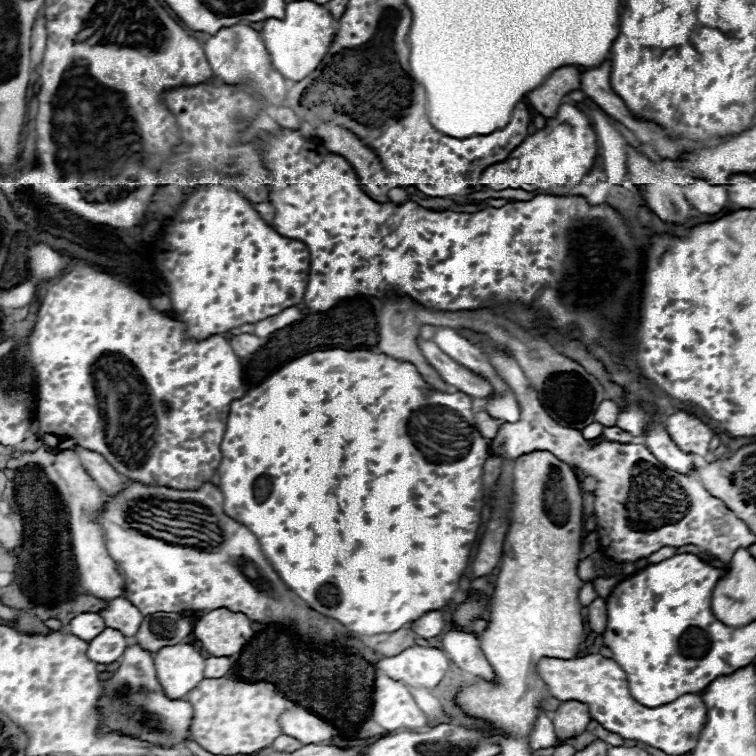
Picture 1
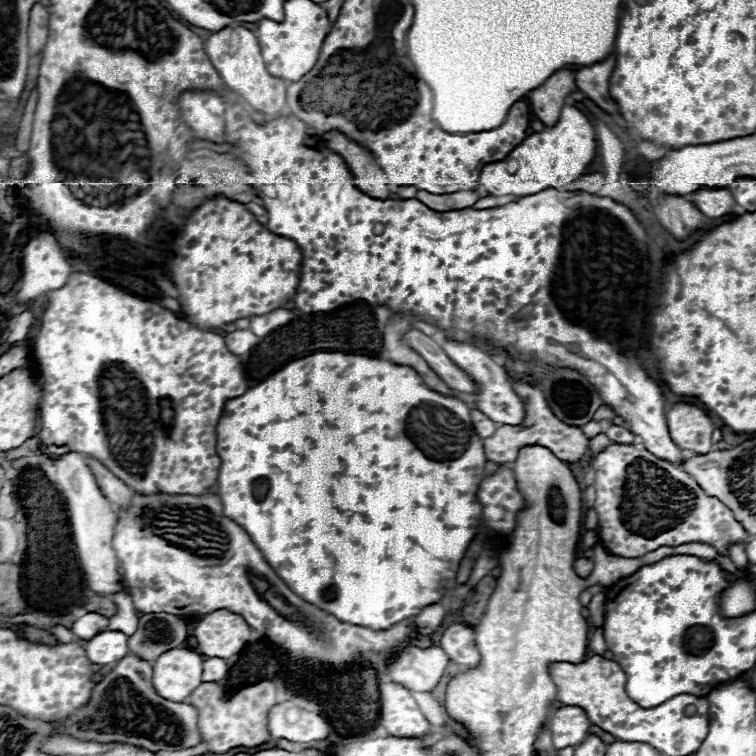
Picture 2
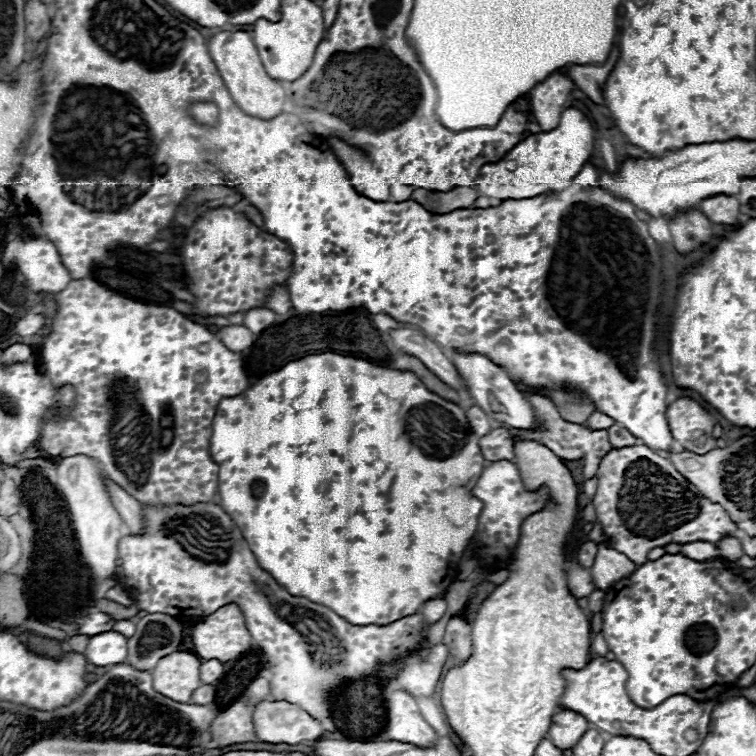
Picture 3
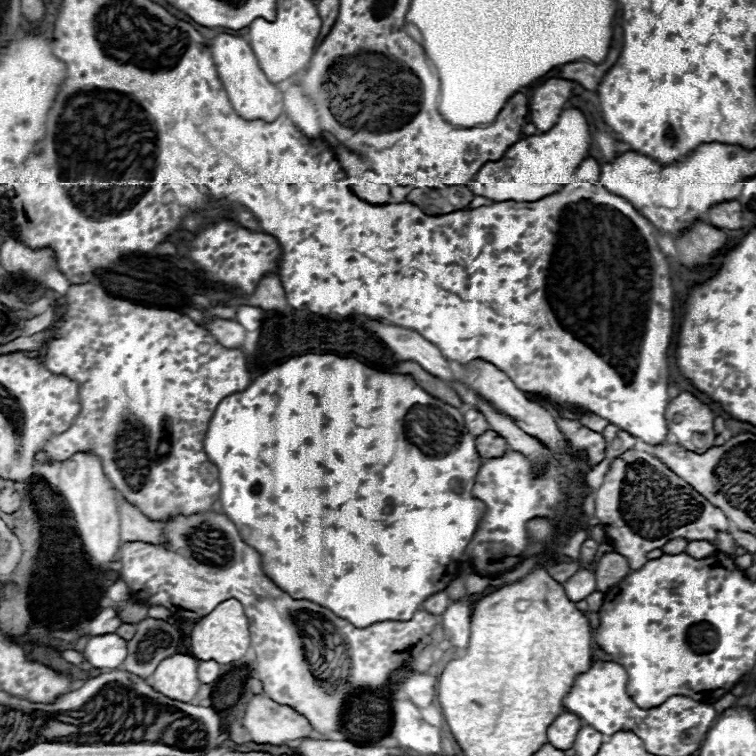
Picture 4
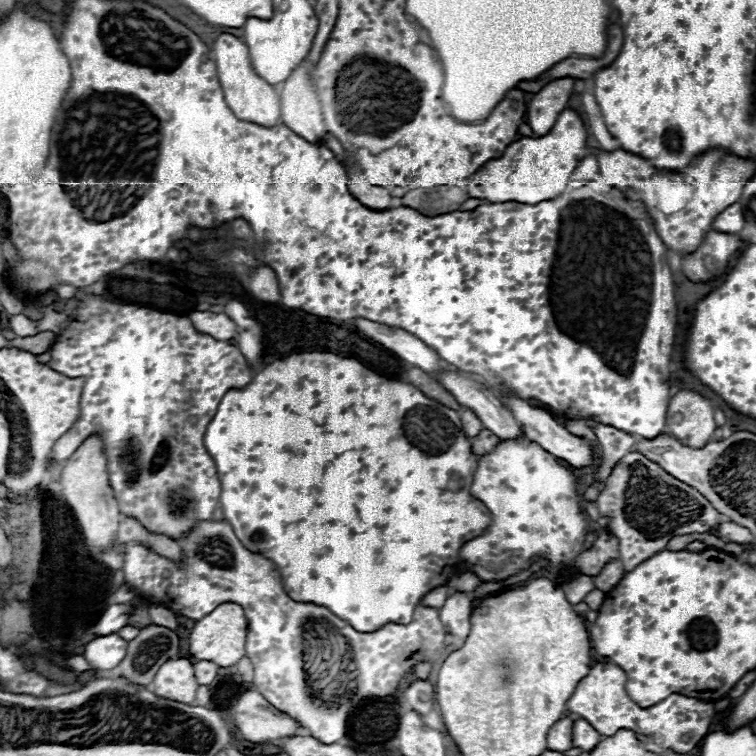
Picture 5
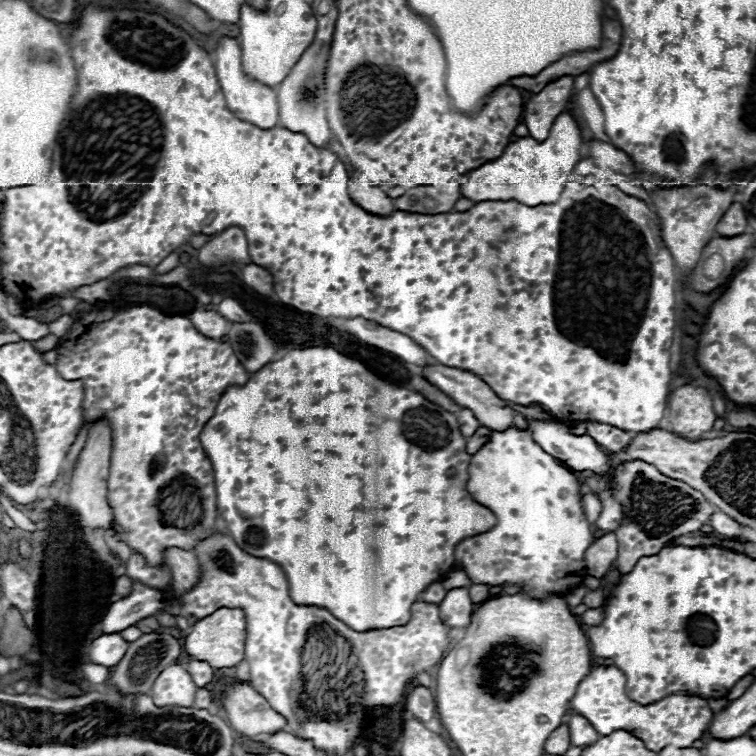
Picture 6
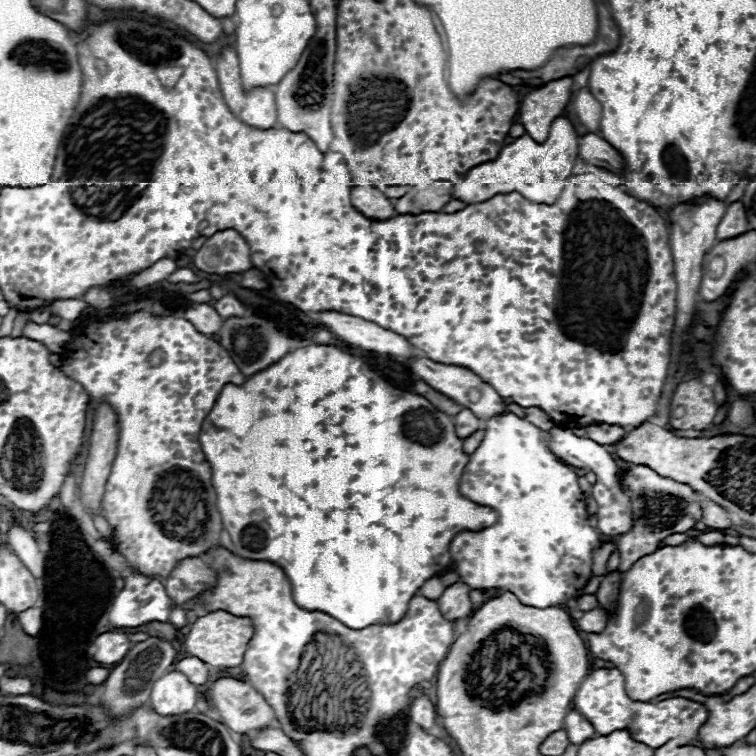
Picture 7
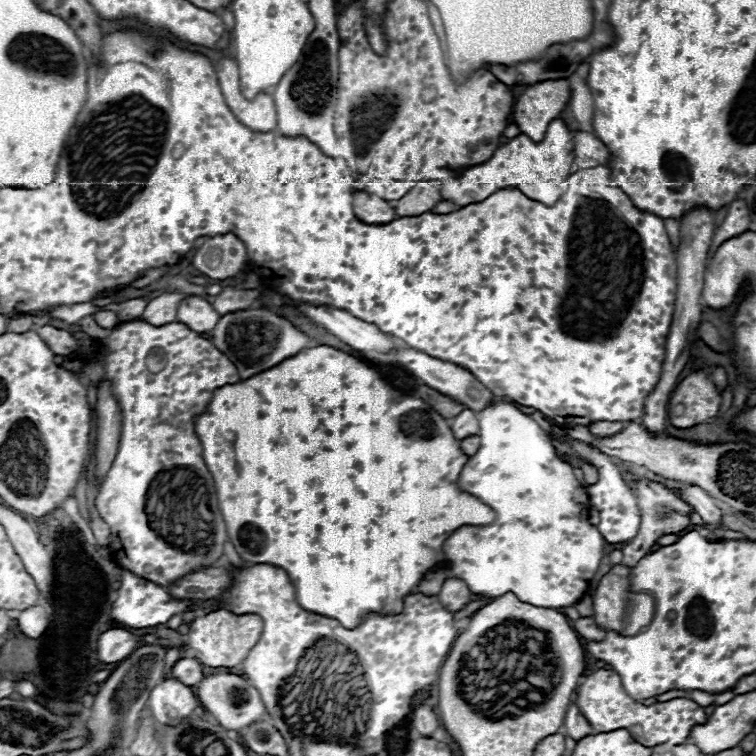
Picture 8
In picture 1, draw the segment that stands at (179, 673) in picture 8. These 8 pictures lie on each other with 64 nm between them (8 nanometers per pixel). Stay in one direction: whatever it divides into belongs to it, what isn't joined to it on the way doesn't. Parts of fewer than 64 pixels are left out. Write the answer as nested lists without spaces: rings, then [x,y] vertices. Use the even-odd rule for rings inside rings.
[[[210,656],[206,658],[206,668],[204,668],[204,678],[222,678],[230,672],[232,660],[228,656]]]

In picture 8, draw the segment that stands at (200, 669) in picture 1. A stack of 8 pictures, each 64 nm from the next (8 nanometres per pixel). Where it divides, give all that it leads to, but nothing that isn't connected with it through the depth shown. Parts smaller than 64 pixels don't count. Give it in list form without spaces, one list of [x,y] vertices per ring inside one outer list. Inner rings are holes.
[[[168,676],[152,688],[148,706],[158,724],[178,724],[192,714],[198,706],[198,698],[192,686],[184,686],[180,680]]]

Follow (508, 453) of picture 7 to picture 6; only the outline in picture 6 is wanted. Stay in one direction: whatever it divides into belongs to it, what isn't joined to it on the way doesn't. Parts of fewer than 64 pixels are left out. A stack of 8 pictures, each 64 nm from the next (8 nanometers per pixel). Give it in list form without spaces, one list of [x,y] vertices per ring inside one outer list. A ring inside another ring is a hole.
[[[510,428],[506,432],[492,432],[490,442],[472,456],[468,474],[468,494],[496,514],[496,526],[484,534],[466,538],[456,546],[454,558],[470,576],[472,584],[520,584],[522,592],[530,592],[534,598],[540,598],[544,594],[566,594],[586,578],[584,552],[596,538],[592,536],[582,510],[578,478],[568,466],[562,466],[558,458],[544,452],[532,440],[530,430]]]

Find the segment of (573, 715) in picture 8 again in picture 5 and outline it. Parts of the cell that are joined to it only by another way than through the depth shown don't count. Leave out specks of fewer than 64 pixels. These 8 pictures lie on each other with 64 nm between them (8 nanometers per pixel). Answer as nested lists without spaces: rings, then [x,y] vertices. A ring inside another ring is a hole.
[[[582,718],[574,722],[574,732],[572,732],[574,748],[580,748],[582,752],[592,752],[600,740],[602,740],[600,734],[588,722],[584,722]]]

